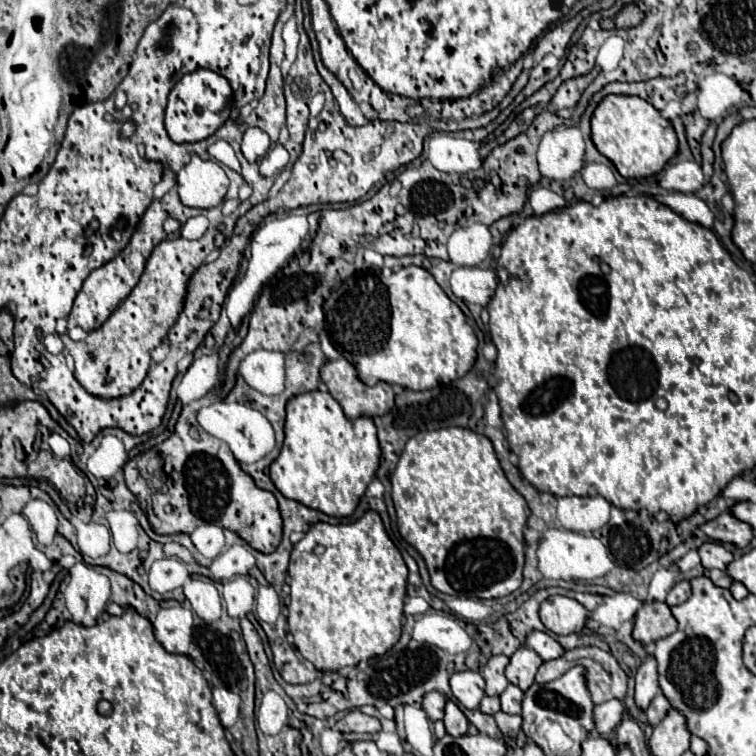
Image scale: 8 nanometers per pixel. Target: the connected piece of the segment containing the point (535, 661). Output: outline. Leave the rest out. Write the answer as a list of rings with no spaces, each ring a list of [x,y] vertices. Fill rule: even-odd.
[[[522,645],[510,657],[510,663],[506,667],[506,679],[510,683],[514,683],[516,687],[520,687],[522,691],[526,691],[534,683],[534,675],[540,665],[542,665],[542,659],[538,657],[538,653],[532,651],[530,647]]]

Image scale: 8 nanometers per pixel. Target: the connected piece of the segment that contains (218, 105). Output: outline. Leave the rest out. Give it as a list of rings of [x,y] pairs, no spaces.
[[[198,69],[184,75],[168,97],[166,107],[166,131],[176,143],[196,143],[208,139],[220,125],[226,123],[232,109],[232,87],[228,79],[210,71]]]

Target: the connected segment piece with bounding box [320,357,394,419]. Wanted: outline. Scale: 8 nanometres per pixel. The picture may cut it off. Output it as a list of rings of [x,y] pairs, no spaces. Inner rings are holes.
[[[344,357],[326,361],[320,369],[320,377],[326,383],[330,395],[342,405],[348,419],[384,415],[394,407],[394,391],[388,383],[376,383],[374,387],[364,385],[356,377],[356,369]]]

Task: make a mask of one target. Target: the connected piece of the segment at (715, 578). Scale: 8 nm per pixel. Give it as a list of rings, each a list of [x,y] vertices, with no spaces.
[[[712,569],[710,570],[710,576],[709,578],[712,580],[712,582],[721,588],[729,589],[730,586],[733,583],[733,579],[728,577],[725,572],[722,572],[718,569]]]

